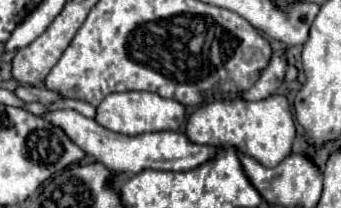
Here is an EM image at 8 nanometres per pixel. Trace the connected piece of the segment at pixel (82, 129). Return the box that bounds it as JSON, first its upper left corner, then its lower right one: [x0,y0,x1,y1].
[42,109,218,173]

